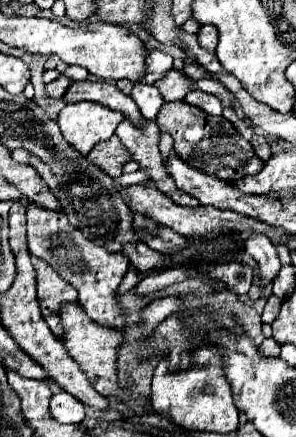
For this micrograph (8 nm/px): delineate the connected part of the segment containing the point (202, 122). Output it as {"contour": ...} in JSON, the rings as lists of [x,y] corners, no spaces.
{"contour":[[[186,101],[164,103],[158,113],[158,127],[166,129],[174,137],[176,151],[186,163],[192,163],[192,167],[222,181],[236,181],[240,177],[256,175],[264,165],[252,151],[250,141],[246,141],[230,121],[226,121],[224,117],[210,117],[202,109],[188,105]]]}

